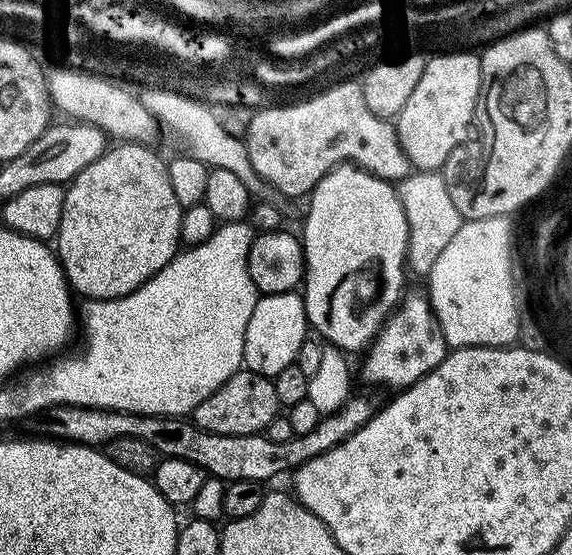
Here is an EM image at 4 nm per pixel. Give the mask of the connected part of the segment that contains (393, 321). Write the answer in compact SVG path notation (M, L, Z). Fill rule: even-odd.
M407 294L386 319L376 338L365 348L366 360L362 363L362 379L378 387L405 389L420 381L448 354L446 338L438 328L438 319L425 294Z

